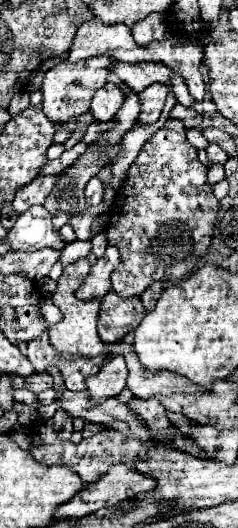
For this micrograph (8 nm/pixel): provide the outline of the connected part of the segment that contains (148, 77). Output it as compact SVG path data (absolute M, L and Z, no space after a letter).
M116 61L108 69L110 73L116 73L132 91L144 91L144 87L152 83L166 83L170 85L170 71L164 63L122 63Z

